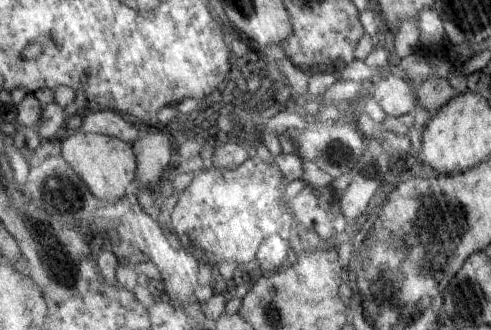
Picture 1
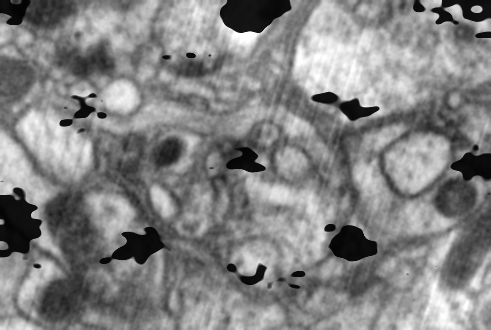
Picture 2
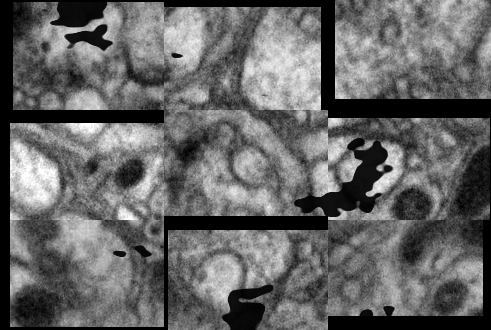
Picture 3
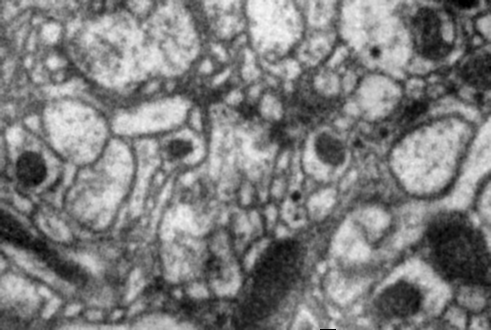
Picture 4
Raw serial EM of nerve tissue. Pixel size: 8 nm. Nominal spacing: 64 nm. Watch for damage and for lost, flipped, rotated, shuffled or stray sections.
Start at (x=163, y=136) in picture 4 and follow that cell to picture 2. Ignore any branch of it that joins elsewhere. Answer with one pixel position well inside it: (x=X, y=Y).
(x=291, y=163)

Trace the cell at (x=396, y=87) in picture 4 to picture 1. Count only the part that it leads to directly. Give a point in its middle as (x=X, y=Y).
(x=396, y=97)

